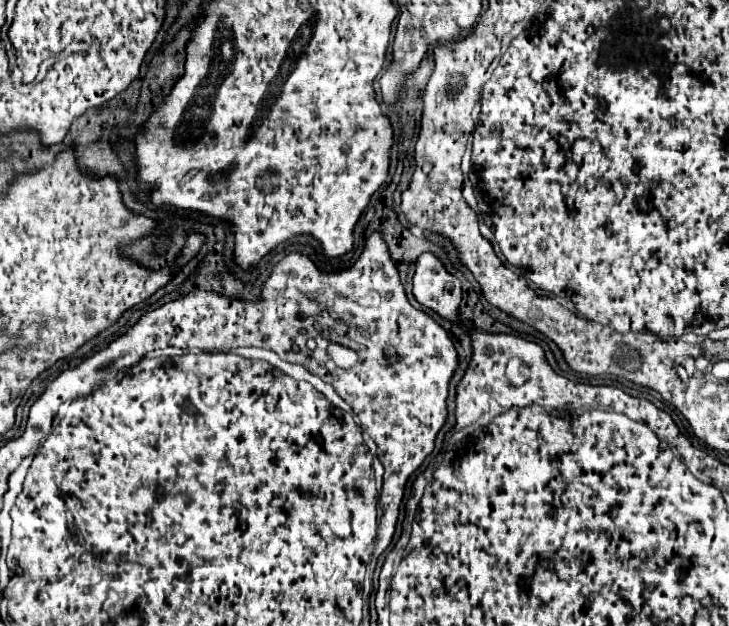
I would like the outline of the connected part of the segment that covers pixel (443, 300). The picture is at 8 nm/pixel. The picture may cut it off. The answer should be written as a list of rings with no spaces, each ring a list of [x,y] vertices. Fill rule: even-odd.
[[[423,253],[417,259],[413,295],[423,307],[451,321],[457,319],[457,309],[463,299],[461,281],[453,277],[433,253]]]

